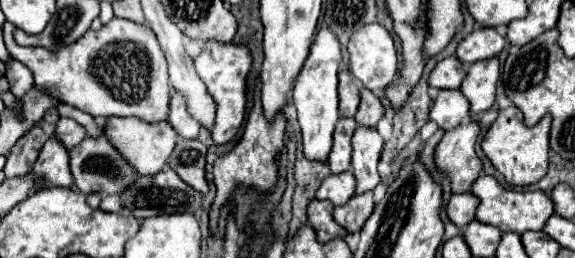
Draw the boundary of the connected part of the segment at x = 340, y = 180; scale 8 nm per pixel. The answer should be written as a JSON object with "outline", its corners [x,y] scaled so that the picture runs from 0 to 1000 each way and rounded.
{"outline":[[[603,659],[593,674],[569,682],[551,736],[551,775],[576,775],[583,798],[593,798],[607,767],[614,767],[614,752],[617,752],[617,698],[614,674]]]}

